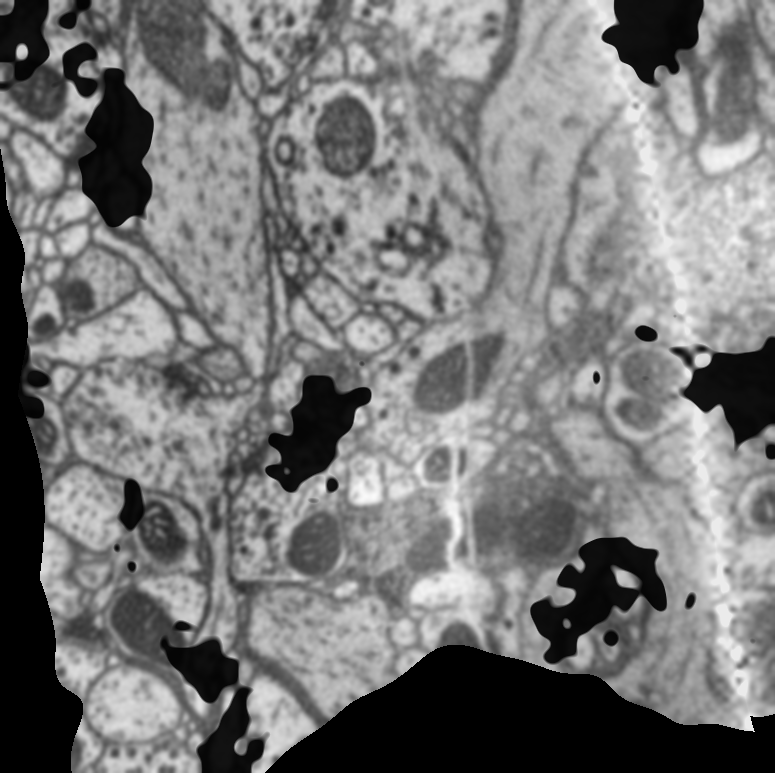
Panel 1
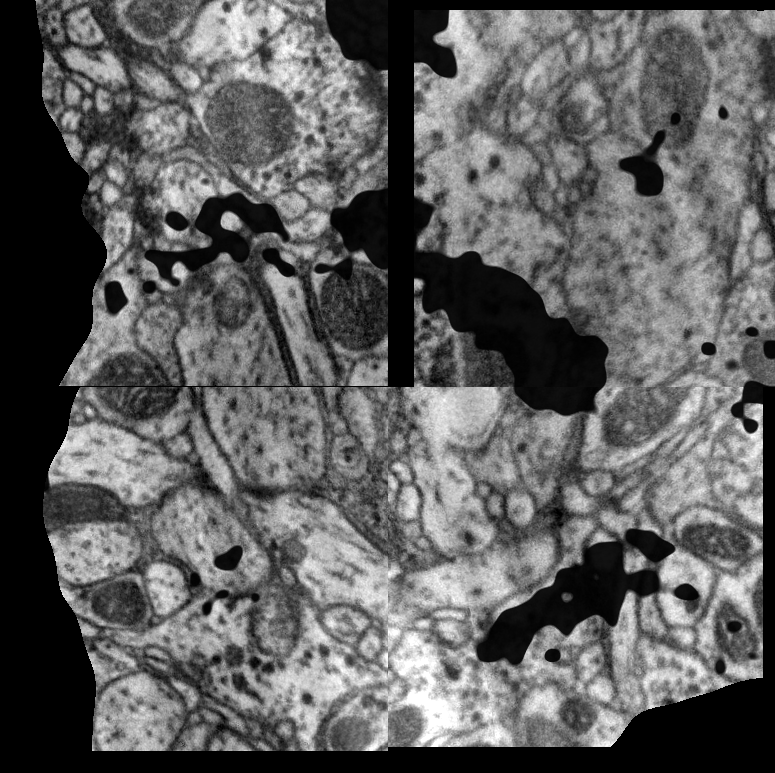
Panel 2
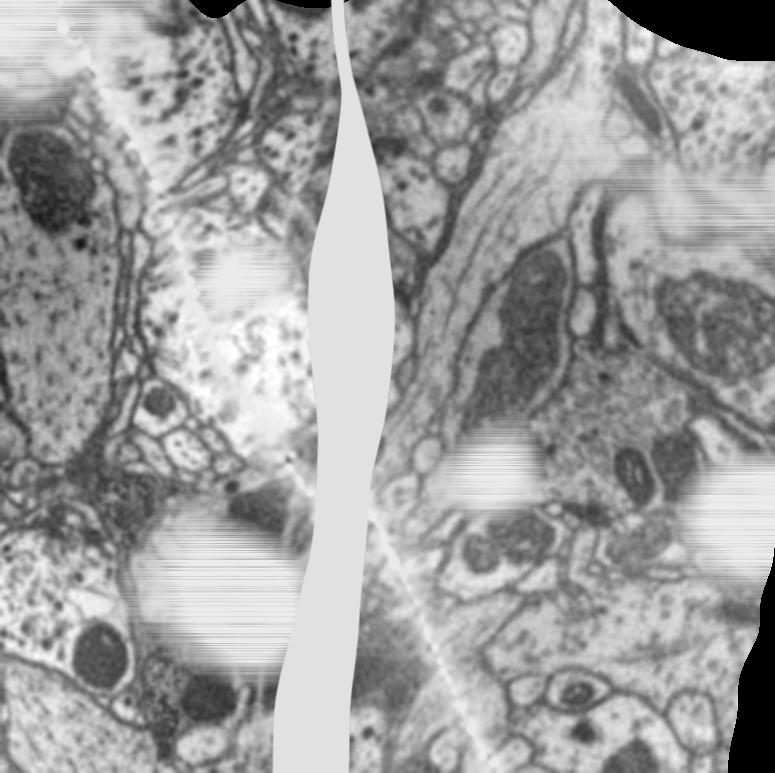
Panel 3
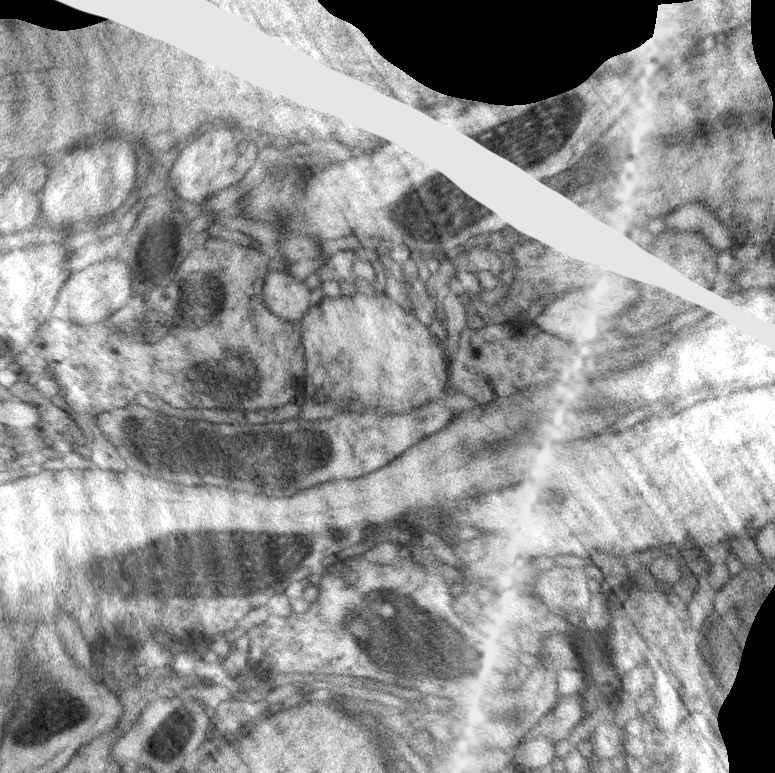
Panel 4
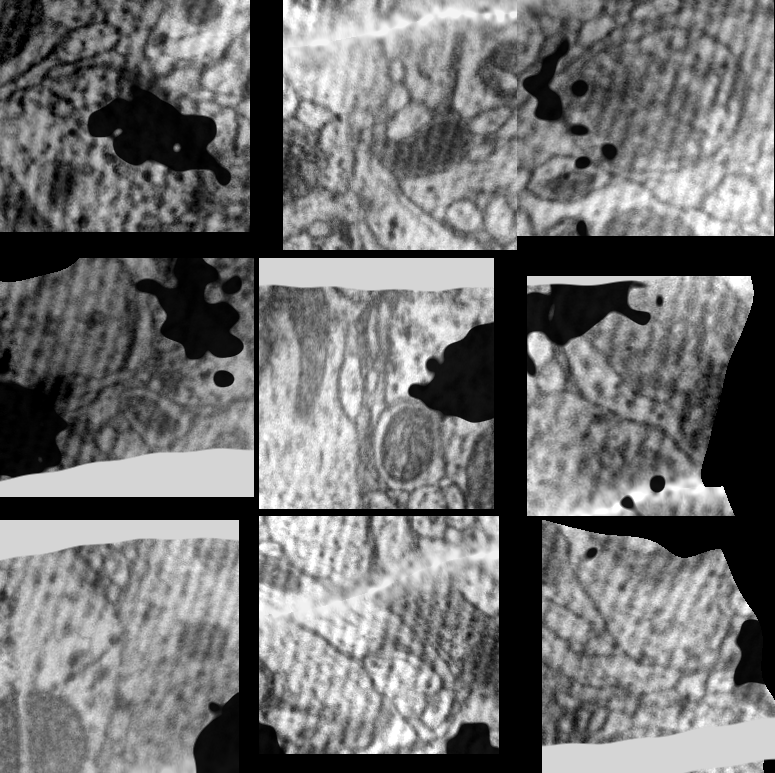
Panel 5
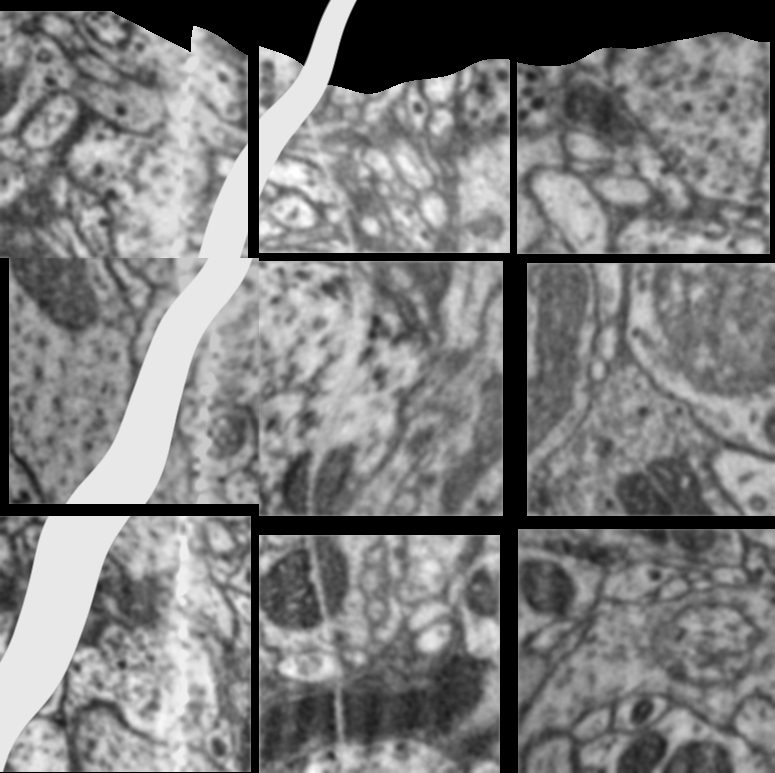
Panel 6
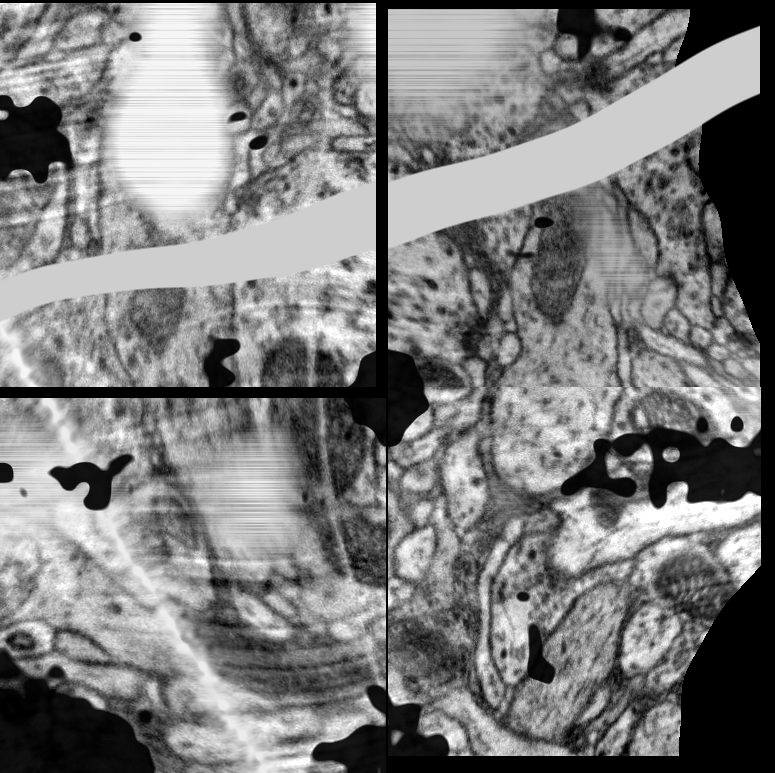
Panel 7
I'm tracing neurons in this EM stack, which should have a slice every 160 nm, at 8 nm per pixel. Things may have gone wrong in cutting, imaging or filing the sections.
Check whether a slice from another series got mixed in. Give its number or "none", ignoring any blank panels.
4

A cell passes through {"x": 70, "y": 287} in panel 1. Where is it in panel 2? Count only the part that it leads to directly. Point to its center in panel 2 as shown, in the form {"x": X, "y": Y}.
{"x": 155, "y": 329}

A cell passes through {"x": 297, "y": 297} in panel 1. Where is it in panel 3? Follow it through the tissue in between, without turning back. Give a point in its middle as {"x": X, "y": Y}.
{"x": 151, "y": 452}

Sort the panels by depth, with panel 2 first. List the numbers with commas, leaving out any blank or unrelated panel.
2, 5, 7, 6, 3, 1

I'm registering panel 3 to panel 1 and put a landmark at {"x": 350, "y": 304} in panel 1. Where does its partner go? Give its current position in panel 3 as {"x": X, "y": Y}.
{"x": 173, "y": 416}

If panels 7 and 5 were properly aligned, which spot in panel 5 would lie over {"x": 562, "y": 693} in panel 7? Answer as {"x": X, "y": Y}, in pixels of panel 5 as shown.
{"x": 349, "y": 719}

